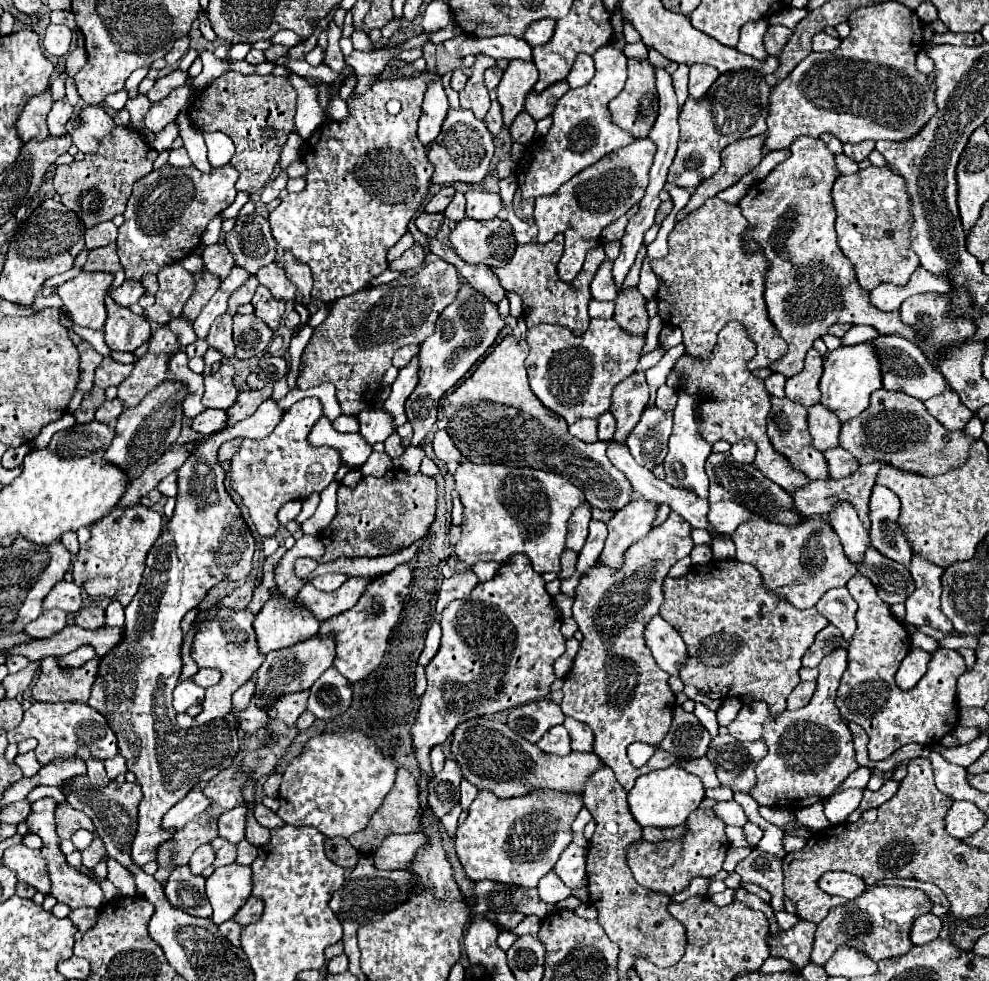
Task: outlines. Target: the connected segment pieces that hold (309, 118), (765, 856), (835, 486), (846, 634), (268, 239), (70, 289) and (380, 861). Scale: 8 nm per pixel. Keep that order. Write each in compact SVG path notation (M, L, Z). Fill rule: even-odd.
M296 73L288 75L288 81L298 93L296 114L294 118L295 130L304 139L308 139L323 123L323 109L318 101L318 93L312 85L306 85L304 79L298 79Z
M754 849L746 859L742 859L734 869L742 881L754 883L762 889L766 889L772 895L772 907L780 909L782 905L782 861L774 855Z
M870 463L870 465L860 465L858 471L854 471L852 475L844 477L844 479L822 479L822 481L812 481L808 485L804 485L802 489L794 491L792 497L794 497L794 505L800 513L804 515L820 515L820 513L828 513L832 509L834 503L838 503L840 499L846 499L850 501L856 511L858 511L858 517L860 521L864 523L864 529L868 531L868 527L872 525L870 519L868 519L868 499L870 499L870 491L874 487L874 479L876 479L876 473L878 469L882 467L882 463Z
M846 587L830 589L816 603L816 609L820 611L820 615L824 615L832 625L836 625L842 631L842 637L846 641L850 641L854 631L856 631L856 619L854 619L856 607L858 605Z
M260 213L238 217L236 227L226 233L226 247L236 265L252 275L270 265L276 255L276 241L272 237L270 223Z
M80 273L56 287L56 293L76 325L100 331L106 321L104 295L110 283L110 273Z
M424 833L390 835L374 853L374 865L380 869L408 869L412 867L416 853L428 845Z

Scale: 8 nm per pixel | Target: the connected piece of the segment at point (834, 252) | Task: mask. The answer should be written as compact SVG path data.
M814 137L796 139L790 151L792 155L766 179L752 185L748 195L740 201L740 209L752 227L746 235L746 247L762 247L770 261L764 293L768 315L780 337L788 343L788 353L774 361L770 369L784 377L800 373L814 339L826 335L834 323L862 323L874 327L878 333L898 333L916 343L914 329L900 321L898 311L884 313L868 301L868 291L856 283L852 263L836 245L832 183L840 173L834 155L826 149L822 139Z

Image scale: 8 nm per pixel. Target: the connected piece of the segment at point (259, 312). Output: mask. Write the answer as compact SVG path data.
M258 285L256 295L252 299L252 305L256 309L254 311L256 317L260 321L264 321L272 331L276 331L278 325L280 325L280 319L284 315L284 303L278 301L278 299L274 299L264 285Z

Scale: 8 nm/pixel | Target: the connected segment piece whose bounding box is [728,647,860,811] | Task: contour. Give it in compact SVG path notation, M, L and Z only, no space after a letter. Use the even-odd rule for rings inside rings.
M838 647L830 651L818 665L820 677L810 703L798 711L784 711L780 717L772 719L768 705L754 701L742 705L736 719L728 725L728 731L738 741L764 739L768 755L756 765L756 787L752 795L758 805L778 805L784 809L800 809L824 801L834 793L834 789L860 765L856 763L856 753L852 747L852 735L846 721L840 717L834 695L842 673L846 671L846 649Z

